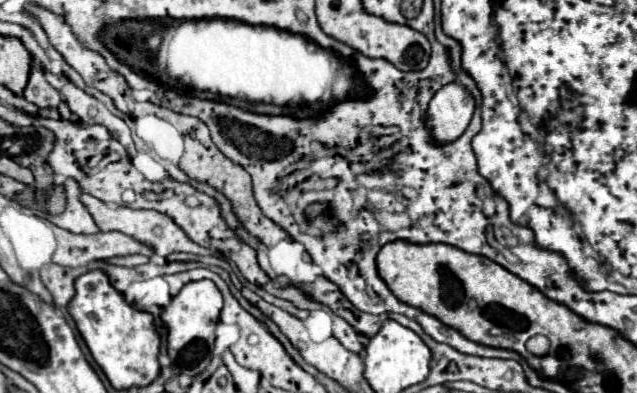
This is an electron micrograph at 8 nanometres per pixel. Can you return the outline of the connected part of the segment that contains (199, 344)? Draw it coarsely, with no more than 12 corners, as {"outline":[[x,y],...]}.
{"outline":[[188,282],[164,308],[168,356],[192,376],[212,358],[222,294]]}

